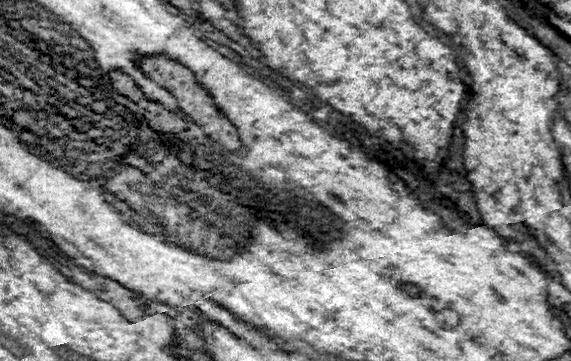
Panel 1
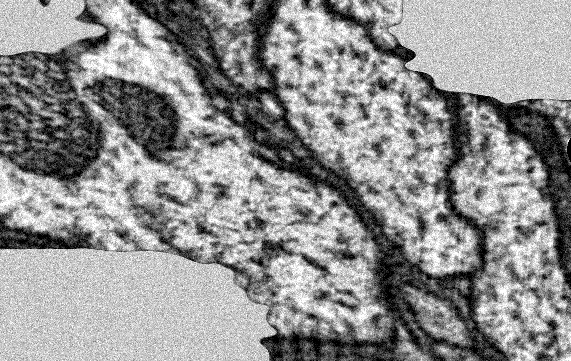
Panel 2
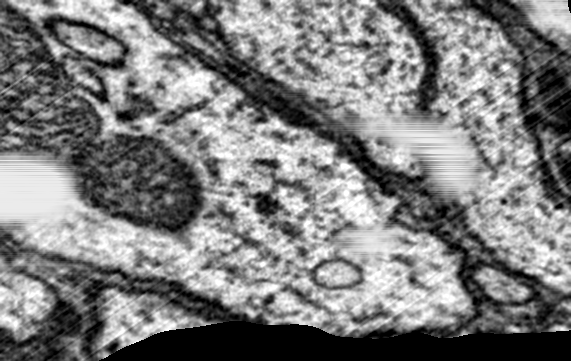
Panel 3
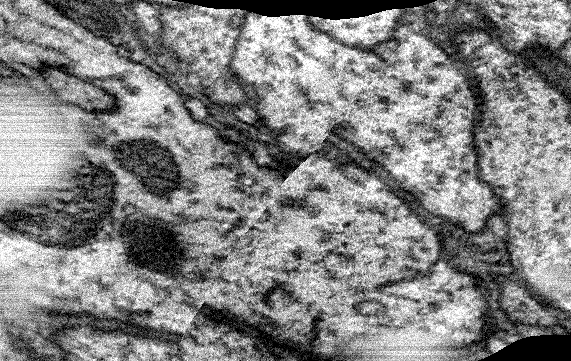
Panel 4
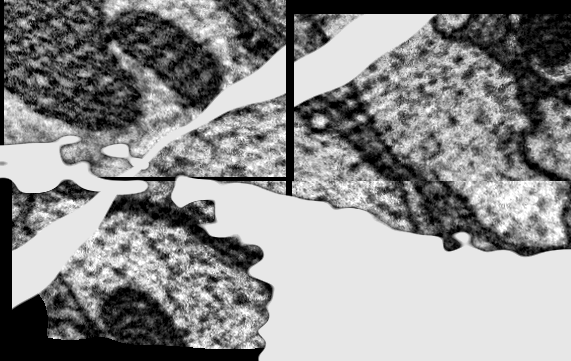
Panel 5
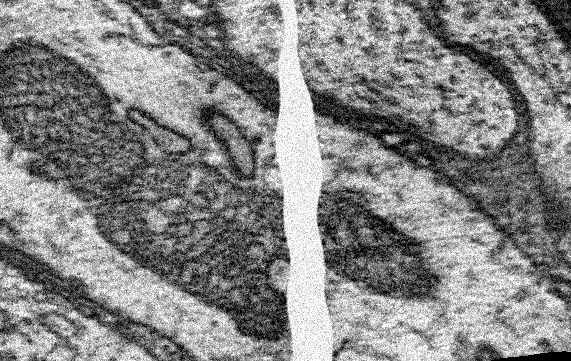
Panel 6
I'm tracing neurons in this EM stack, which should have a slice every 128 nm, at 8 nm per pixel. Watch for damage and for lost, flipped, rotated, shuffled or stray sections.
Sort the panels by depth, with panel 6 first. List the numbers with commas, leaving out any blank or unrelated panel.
6, 1, 3, 4, 2, 5

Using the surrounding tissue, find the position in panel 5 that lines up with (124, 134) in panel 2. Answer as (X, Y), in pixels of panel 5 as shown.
(173, 94)

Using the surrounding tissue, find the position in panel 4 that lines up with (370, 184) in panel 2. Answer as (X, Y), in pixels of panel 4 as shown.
(405, 164)

